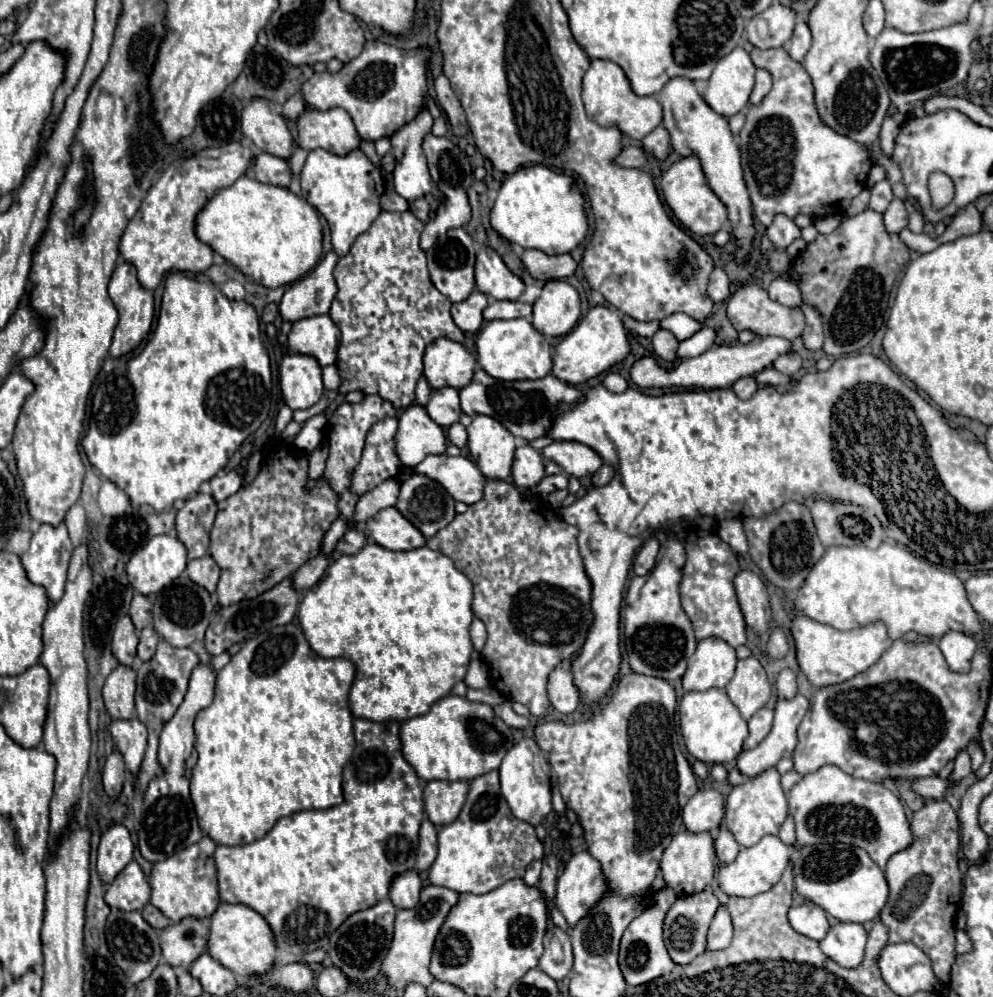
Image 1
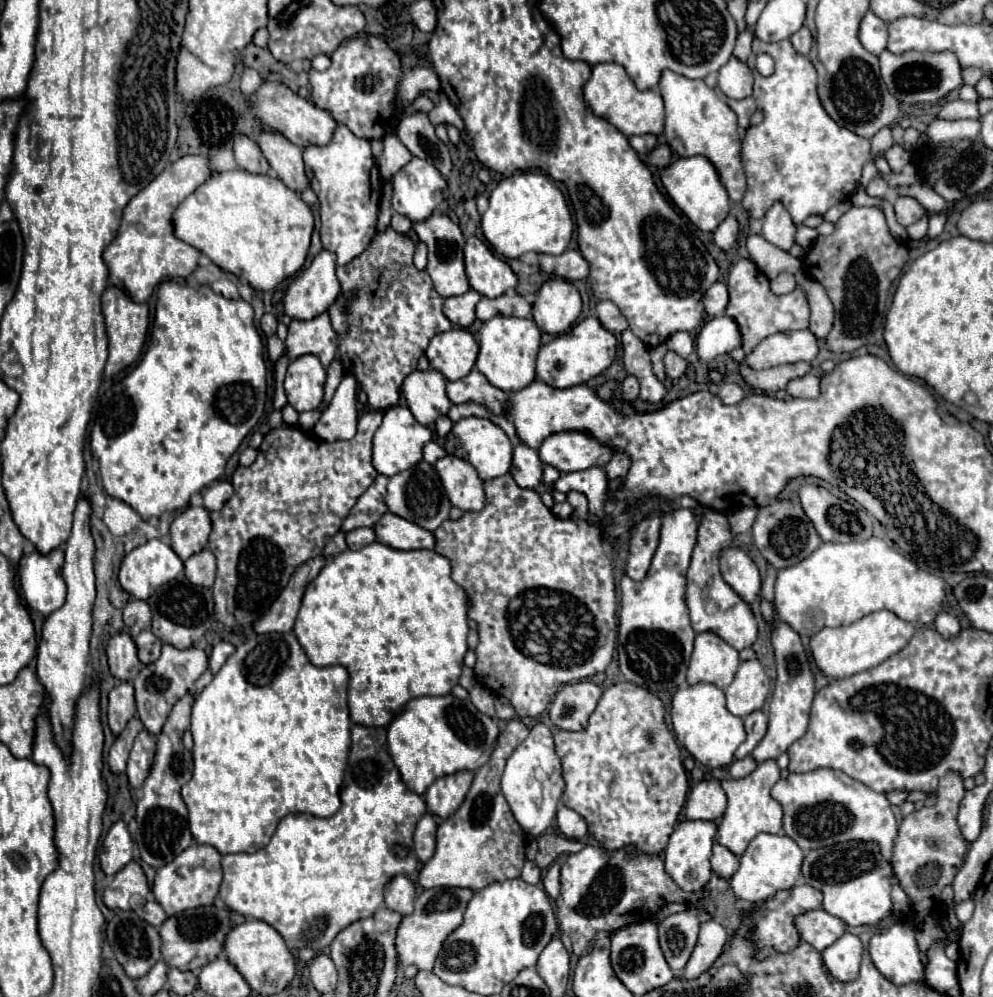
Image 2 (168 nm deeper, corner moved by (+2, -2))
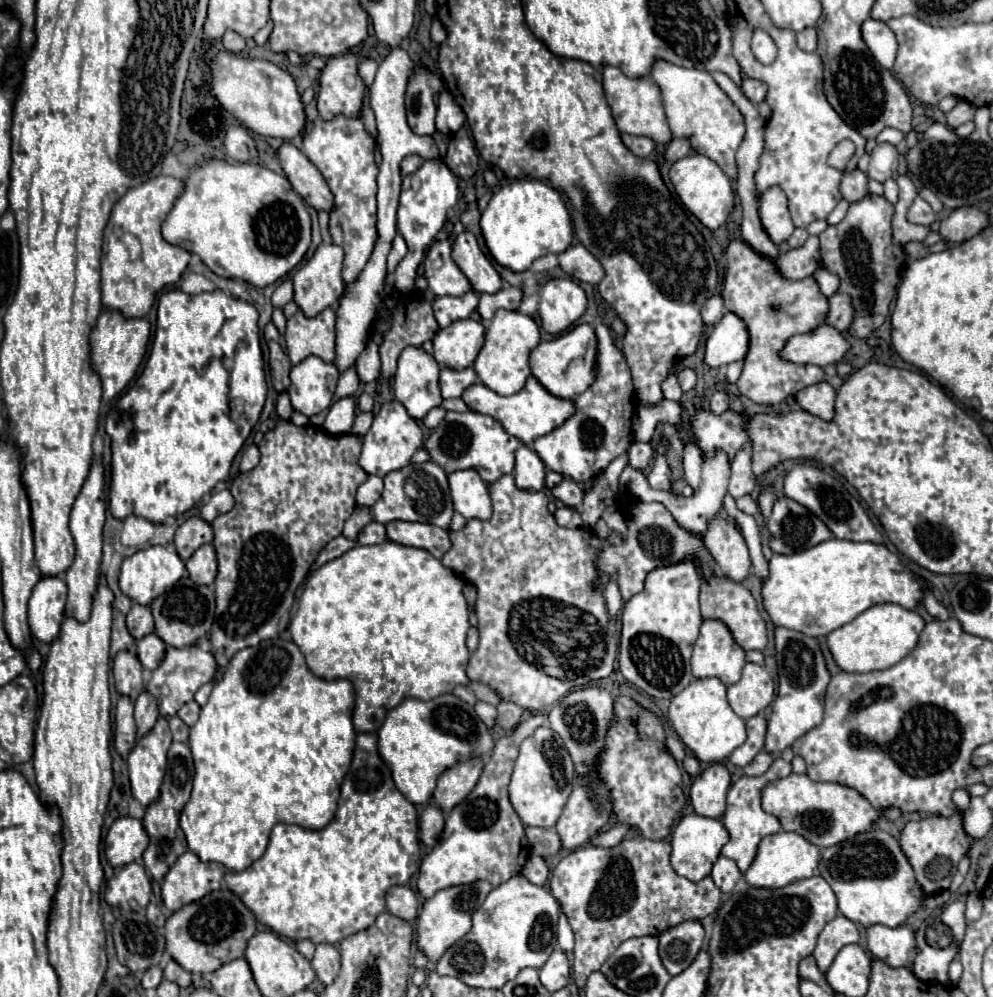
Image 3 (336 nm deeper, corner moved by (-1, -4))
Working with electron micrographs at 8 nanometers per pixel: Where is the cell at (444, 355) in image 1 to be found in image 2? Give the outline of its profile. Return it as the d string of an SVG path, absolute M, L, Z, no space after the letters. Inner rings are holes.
M453 328L431 338L427 348L429 368L441 372L449 382L465 378L477 360L479 346L469 330Z

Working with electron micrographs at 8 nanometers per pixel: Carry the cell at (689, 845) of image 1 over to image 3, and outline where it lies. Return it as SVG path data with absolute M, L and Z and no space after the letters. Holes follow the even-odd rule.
M686 814L680 818L680 822L672 832L672 866L680 876L698 882L710 874L712 864L720 856L720 850L726 842L728 842L728 830L724 828L722 820L706 818L700 814Z

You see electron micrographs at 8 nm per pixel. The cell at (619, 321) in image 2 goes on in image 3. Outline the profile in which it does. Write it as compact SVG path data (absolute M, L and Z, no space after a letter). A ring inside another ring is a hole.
M596 324L594 332L596 332L596 340L598 340L596 366L594 366L596 378L594 378L594 382L590 384L590 388L586 392L582 392L582 394L578 394L574 398L574 414L560 428L554 428L550 434L540 436L540 438L536 438L532 442L534 452L540 456L540 460L544 462L546 468L562 474L564 478L572 478L578 484L582 484L582 482L594 478L596 474L600 474L616 456L620 456L624 450L630 448L630 444L632 444L630 416L636 410L636 406L632 404L634 402L634 386L632 386L632 378L630 378L630 368L626 364L626 358L624 358L622 350L618 350L614 346L608 326Z

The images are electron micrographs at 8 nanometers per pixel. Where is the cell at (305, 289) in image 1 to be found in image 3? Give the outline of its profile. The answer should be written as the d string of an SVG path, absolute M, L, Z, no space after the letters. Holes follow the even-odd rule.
M322 242L316 248L314 256L302 268L298 268L298 272L294 274L294 278L292 278L294 280L294 300L306 316L316 316L324 308L334 306L340 300L340 296L344 294L342 260L344 260L344 250L340 246Z

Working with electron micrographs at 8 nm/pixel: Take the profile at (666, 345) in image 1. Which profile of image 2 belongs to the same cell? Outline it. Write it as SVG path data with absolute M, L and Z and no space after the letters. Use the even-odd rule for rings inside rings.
M669 350L669 352L665 354L663 362L665 362L665 372L667 372L669 378L681 378L681 376L683 376L687 362L685 362L679 354L675 354L675 352Z

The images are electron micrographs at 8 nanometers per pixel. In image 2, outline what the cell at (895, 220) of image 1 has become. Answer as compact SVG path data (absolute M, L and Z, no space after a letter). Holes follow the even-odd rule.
M899 196L893 206L895 206L895 218L901 226L911 226L913 222L917 222L917 218L925 216L923 206L909 196Z

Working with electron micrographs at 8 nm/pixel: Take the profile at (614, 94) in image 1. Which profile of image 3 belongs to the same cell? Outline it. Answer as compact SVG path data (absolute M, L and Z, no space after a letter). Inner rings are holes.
M616 66L604 68L604 92L606 100L612 108L612 116L620 132L634 134L634 136L648 136L656 144L668 144L672 140L672 132L668 128L668 120L662 108L662 96L658 84L650 76L642 78L628 78Z

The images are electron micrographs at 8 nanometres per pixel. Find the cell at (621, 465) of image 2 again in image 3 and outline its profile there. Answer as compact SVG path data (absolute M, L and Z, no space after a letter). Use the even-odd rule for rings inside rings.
M632 442L630 446L630 466L638 468L638 470L646 470L652 464L654 458L654 448L652 444L644 444L644 442Z

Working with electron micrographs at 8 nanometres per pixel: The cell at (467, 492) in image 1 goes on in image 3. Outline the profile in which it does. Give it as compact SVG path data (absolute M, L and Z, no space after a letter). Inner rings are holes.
M460 470L448 474L454 510L466 520L488 520L492 516L492 502L488 486L480 480L476 470Z

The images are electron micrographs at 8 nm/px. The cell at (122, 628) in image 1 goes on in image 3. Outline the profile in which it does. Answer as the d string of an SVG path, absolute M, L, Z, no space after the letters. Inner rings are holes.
M118 652L114 658L114 686L120 696L128 696L130 700L136 700L138 694L144 690L142 684L142 664L136 660L134 652Z

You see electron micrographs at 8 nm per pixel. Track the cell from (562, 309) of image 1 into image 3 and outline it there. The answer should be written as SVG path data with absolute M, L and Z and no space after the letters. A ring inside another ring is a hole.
M570 278L548 280L540 290L540 320L548 334L560 334L586 312L586 292Z

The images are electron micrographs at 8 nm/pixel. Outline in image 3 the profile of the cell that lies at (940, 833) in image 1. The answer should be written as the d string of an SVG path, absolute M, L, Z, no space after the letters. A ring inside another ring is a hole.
M958 814L944 818L944 816L930 816L920 822L908 822L900 836L900 846L904 854L908 856L918 884L924 888L924 892L940 892L946 890L952 882L952 876L956 872L956 866L960 858L966 854L968 840L966 832L962 828L962 818Z

